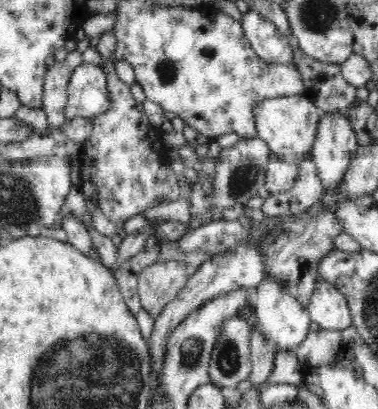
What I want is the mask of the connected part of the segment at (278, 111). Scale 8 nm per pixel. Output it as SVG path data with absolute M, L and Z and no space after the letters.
M303 94L264 100L252 108L252 115L256 119L257 136L268 143L271 152L286 160L288 164L296 166L302 164L307 153L311 152L318 124L324 114L323 110Z

